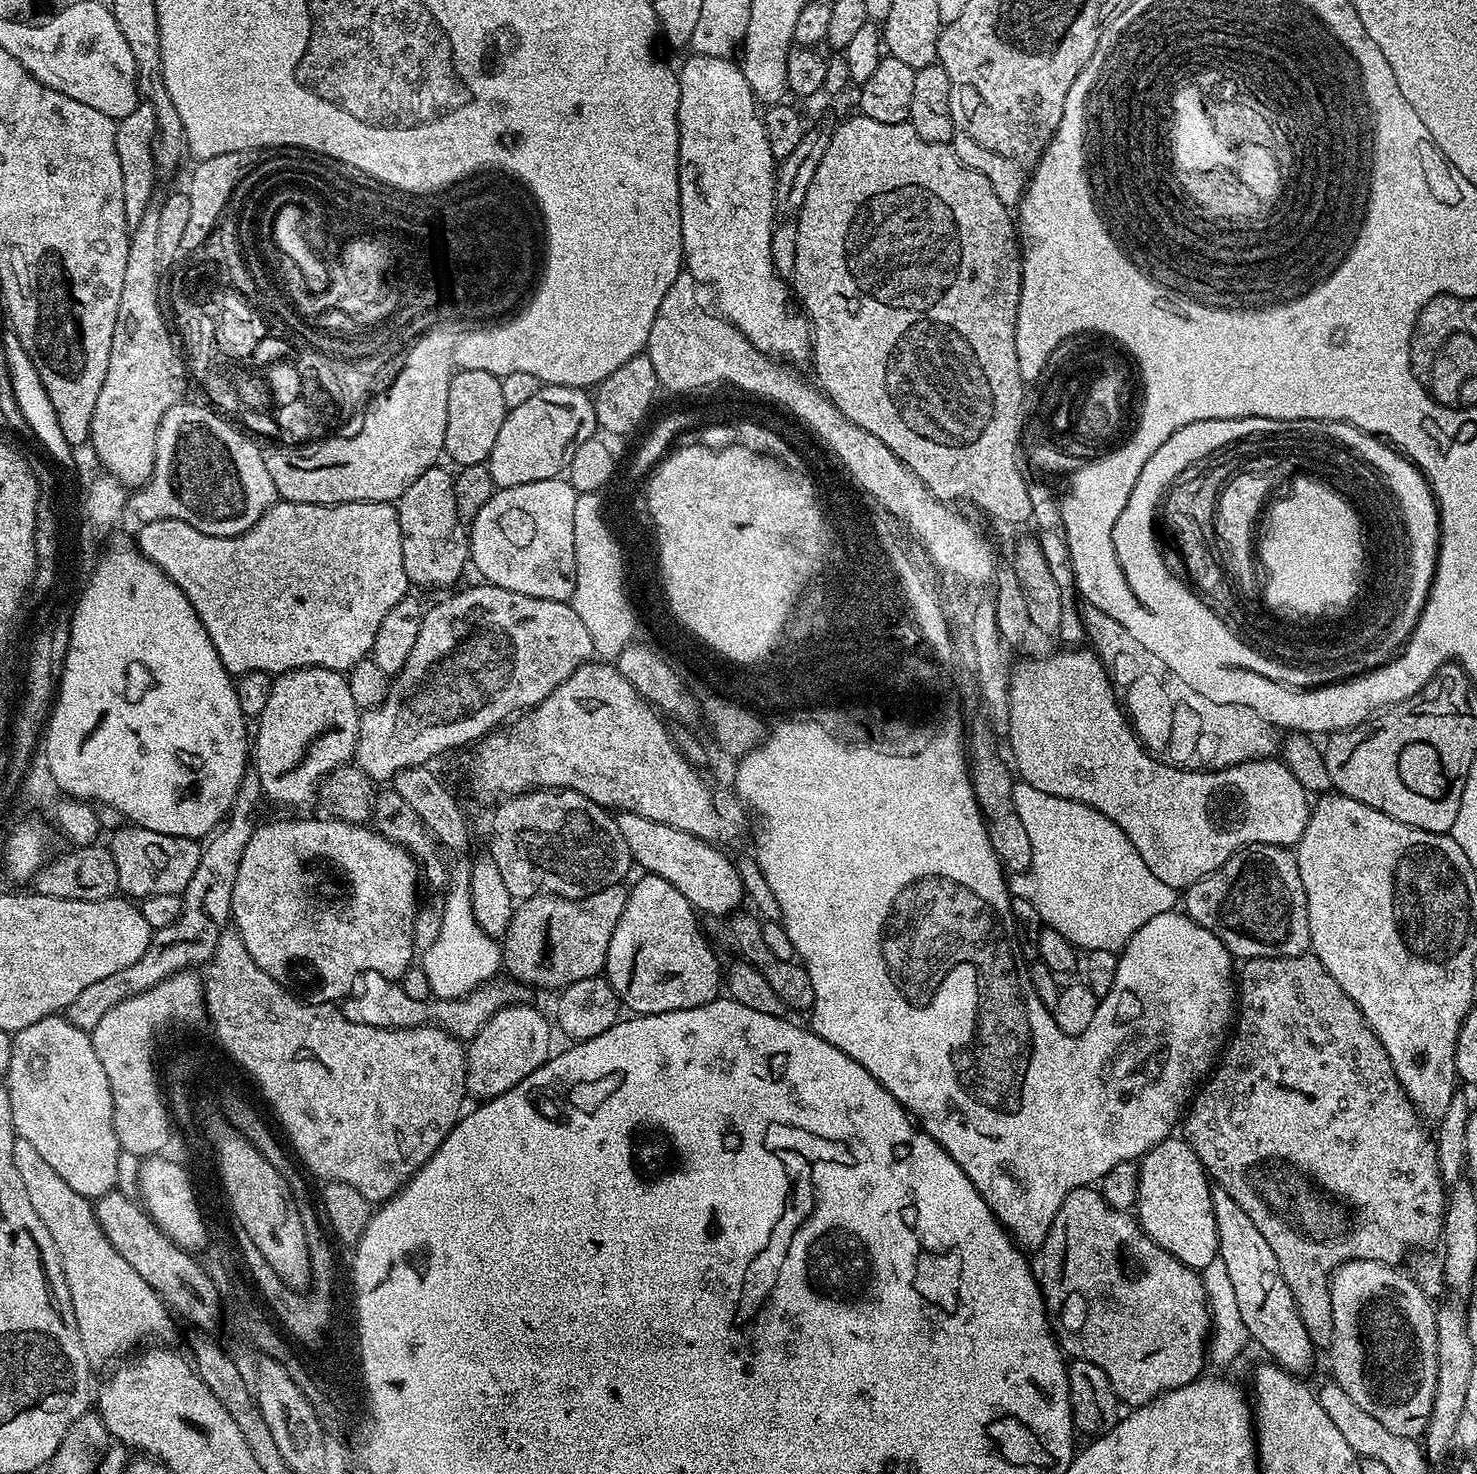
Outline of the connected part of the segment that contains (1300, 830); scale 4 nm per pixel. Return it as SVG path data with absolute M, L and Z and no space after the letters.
M1087 647L1073 648L1071 650L1057 650L1053 656L1045 660L1032 660L1029 664L1020 664L1011 669L1008 674L1008 744L1012 747L1011 763L1016 763L1015 771L1020 771L1019 779L1025 784L1034 786L1037 790L1043 790L1045 794L1066 798L1074 802L1082 802L1110 818L1134 842L1134 850L1142 854L1142 862L1150 866L1150 870L1156 877L1162 878L1166 886L1183 890L1198 882L1203 876L1209 876L1214 870L1223 866L1235 852L1241 848L1249 848L1251 844L1283 844L1295 846L1302 838L1306 830L1308 813L1310 811L1310 793L1304 789L1302 782L1290 774L1290 770L1284 765L1283 759L1265 758L1263 760L1247 760L1241 764L1235 764L1229 768L1217 768L1215 770L1185 770L1174 768L1170 764L1161 764L1143 744L1136 735L1121 703L1116 698L1116 691L1112 689L1112 680L1108 671L1104 669L1102 661L1096 657L1095 652Z

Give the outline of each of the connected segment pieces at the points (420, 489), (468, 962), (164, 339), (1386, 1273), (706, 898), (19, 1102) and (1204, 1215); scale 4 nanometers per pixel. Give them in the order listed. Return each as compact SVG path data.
M444 466L426 470L422 478L410 482L410 486L395 505L402 534L402 566L406 570L409 585L416 587L417 584L420 588L448 588L463 574L464 567L469 567L469 529L465 521L460 519L458 506L454 502L453 479L453 473L448 473Z
M467 863L451 865L447 873L446 891L443 893L444 913L440 916L440 929L432 945L424 952L424 982L427 991L437 1000L457 1000L459 996L466 996L481 984L489 983L499 973L496 971L502 968L501 945L484 933L475 921L470 874Z
M150 206L135 221L128 237L126 275L122 281L122 299L118 302L118 322L114 322L114 342L110 342L110 366L106 366L106 382L98 393L94 418L90 422L90 449L96 455L107 475L113 476L125 489L141 488L152 476L158 426L175 404L185 399L184 391L190 385L186 375L185 357L176 353L177 341L164 325L164 312L160 309L160 276L158 266L158 214L159 207Z
M1351 1260L1346 1262L1341 1268L1337 1268L1330 1277L1328 1285L1328 1301L1332 1307L1332 1373L1331 1379L1336 1382L1338 1387L1350 1396L1350 1400L1362 1410L1366 1410L1373 1418L1378 1418L1386 1430L1395 1436L1410 1436L1413 1438L1423 1437L1428 1419L1434 1406L1434 1394L1436 1393L1436 1383L1438 1382L1438 1334L1436 1333L1436 1314L1437 1309L1433 1301L1425 1295L1420 1285L1416 1283L1411 1275L1403 1276L1399 1267L1390 1264L1379 1264L1377 1260Z
M616 812L615 817L633 861L643 866L645 873L666 878L666 882L670 882L678 894L692 903L697 913L728 918L739 909L736 907L740 903L745 903L742 878L733 857L724 853L727 851L708 844L694 834L686 834L686 830L674 830L674 826L659 824L633 812Z
M63 1015L43 1016L41 1020L34 1022L34 1026L26 1026L22 1031L12 1036L12 1053L10 1054L6 1079L8 1079L6 1087L10 1098L12 1127L15 1128L17 1137L30 1142L30 1146L34 1146L34 1150L38 1150L38 1154L42 1156L46 1166L50 1166L50 1170L54 1170L54 1174L58 1174L58 1178L62 1178L62 1182L67 1180L108 1180L108 1164L118 1164L121 1150L118 1138L114 1134L110 1082L106 1082L106 1070L102 1070L102 1062L98 1062L98 1054L94 1054L92 1037L89 1033L78 1030L78 1026L74 1026Z
M1169 1138L1140 1157L1138 1198L1134 1215L1151 1240L1188 1268L1202 1270L1217 1259L1213 1185L1198 1154L1183 1138Z

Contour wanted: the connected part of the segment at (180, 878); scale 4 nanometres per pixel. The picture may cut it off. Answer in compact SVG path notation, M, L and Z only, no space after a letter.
M123 826L106 844L118 870L118 889L125 897L143 898L158 894L180 896L198 870L201 845L190 838L158 834L154 830Z

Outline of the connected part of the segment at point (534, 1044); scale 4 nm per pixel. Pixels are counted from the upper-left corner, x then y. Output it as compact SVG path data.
M506 1003L487 1020L486 1026L465 1047L465 1093L471 1099L478 1098L482 1102L492 1100L518 1086L522 1078L530 1078L530 1074L534 1074L534 1070L538 1070L550 1058L553 1051L551 1031L549 1017L547 1020L538 1009L528 1004Z

